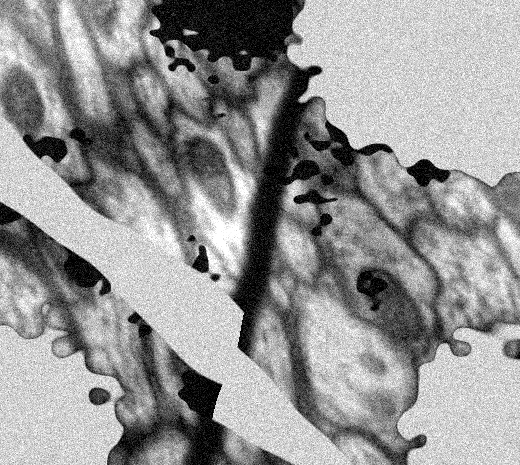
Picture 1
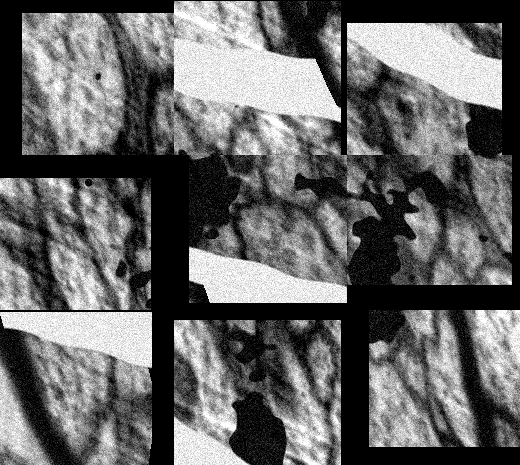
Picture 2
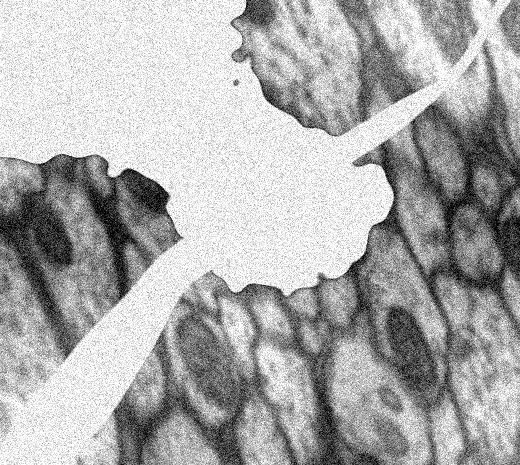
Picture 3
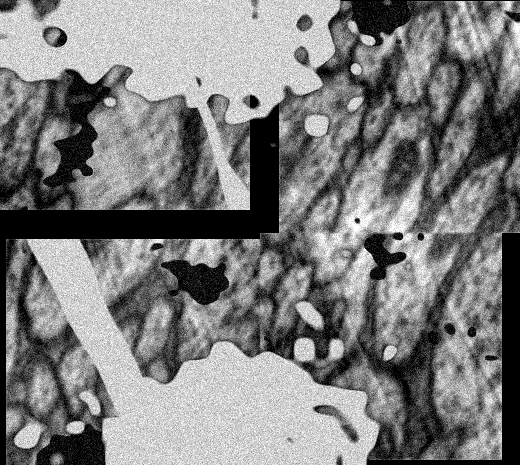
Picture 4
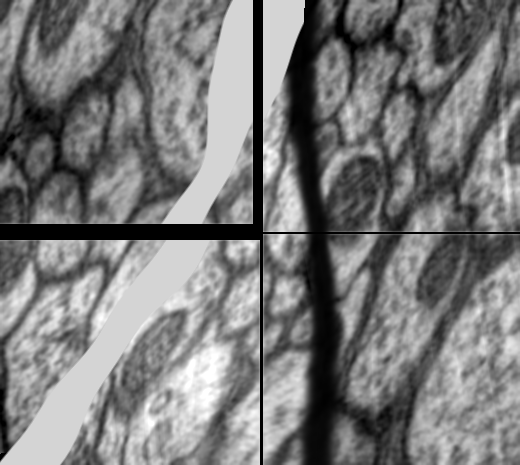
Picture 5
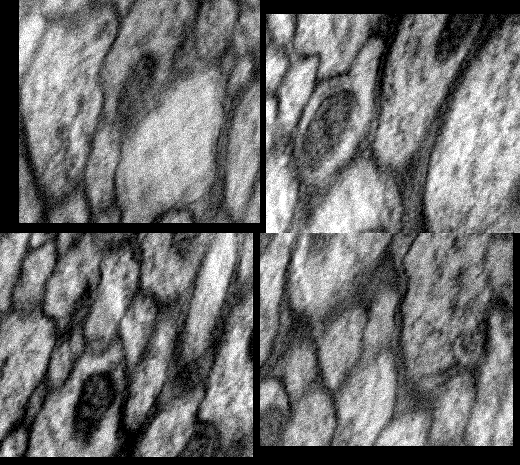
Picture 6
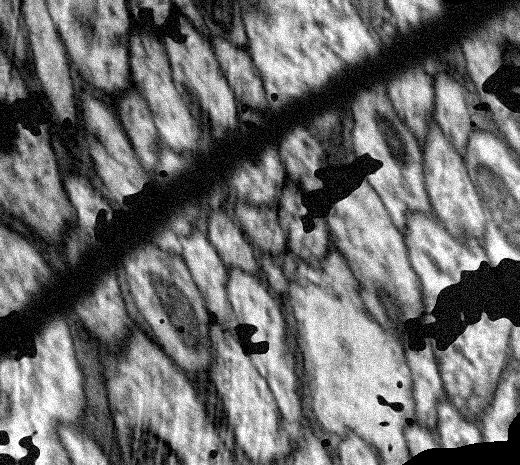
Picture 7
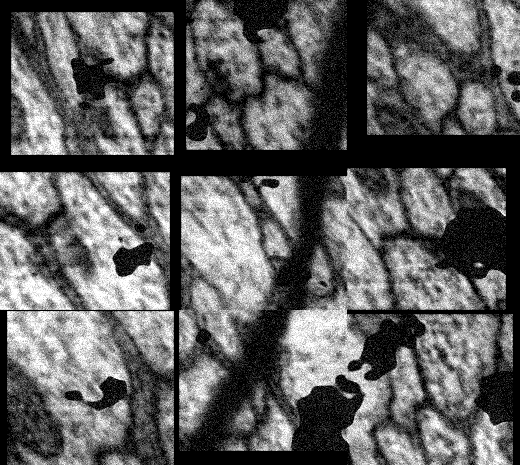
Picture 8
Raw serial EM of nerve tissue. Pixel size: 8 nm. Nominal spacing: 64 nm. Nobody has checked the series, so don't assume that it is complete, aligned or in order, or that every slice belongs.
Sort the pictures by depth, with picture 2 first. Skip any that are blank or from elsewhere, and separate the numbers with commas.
2, 8, 7, 4, 6, 1, 3, 5

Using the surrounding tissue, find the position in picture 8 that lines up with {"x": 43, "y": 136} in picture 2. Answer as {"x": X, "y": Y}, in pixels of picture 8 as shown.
{"x": 48, "y": 425}

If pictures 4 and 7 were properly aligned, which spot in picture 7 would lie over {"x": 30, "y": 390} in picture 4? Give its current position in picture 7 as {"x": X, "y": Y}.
{"x": 463, "y": 116}

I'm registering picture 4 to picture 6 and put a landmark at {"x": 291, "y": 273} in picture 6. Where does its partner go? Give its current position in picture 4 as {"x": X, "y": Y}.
{"x": 25, "y": 305}

